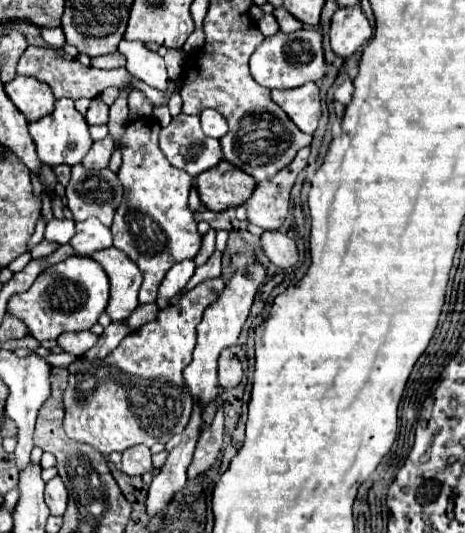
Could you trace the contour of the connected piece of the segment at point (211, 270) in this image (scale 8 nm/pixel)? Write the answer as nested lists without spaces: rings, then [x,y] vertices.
[[[219,230],[219,232],[217,232],[217,242],[215,242],[215,252],[211,254],[211,258],[209,258],[203,266],[199,266],[199,268],[195,270],[195,276],[193,276],[180,291],[181,294],[185,294],[193,289],[195,284],[199,284],[199,282],[203,282],[203,280],[221,276],[221,258],[223,258],[223,252],[225,252],[225,242],[227,242],[227,232],[225,232],[225,230]]]

